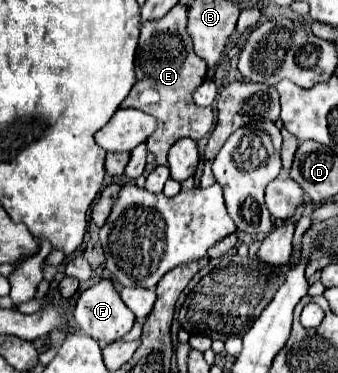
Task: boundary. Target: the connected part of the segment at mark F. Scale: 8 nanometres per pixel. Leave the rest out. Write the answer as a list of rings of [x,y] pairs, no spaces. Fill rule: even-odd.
[[[104,279],[100,283],[92,285],[90,289],[86,289],[84,293],[80,293],[80,297],[76,301],[76,309],[74,309],[76,327],[82,333],[94,337],[96,341],[100,341],[104,345],[108,345],[108,343],[120,339],[122,335],[126,335],[132,329],[134,319],[136,319],[134,313],[124,305],[124,301],[120,299],[120,293],[114,289],[110,279]]]

